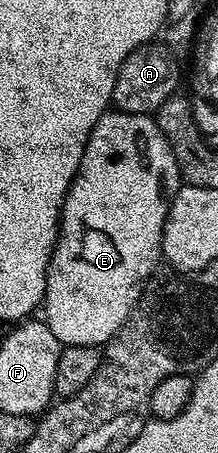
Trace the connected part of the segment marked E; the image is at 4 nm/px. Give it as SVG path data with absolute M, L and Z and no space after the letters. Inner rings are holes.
M110 109L95 125L95 129L89 134L89 140L85 142L83 157L79 169L75 173L69 192L65 198L65 204L61 210L61 225L57 228L57 244L53 246L53 256L49 258L49 272L45 274L45 298L43 300L43 321L59 337L59 341L66 347L75 345L87 345L100 348L108 344L109 340L120 331L121 327L129 319L129 315L137 306L137 300L143 294L143 288L149 282L149 275L162 262L161 242L163 241L163 229L165 218L169 212L169 203L177 193L177 188L182 186L181 170L177 168L177 159L173 156L171 145L167 137L159 129L156 118L153 115L136 115L126 111Z

